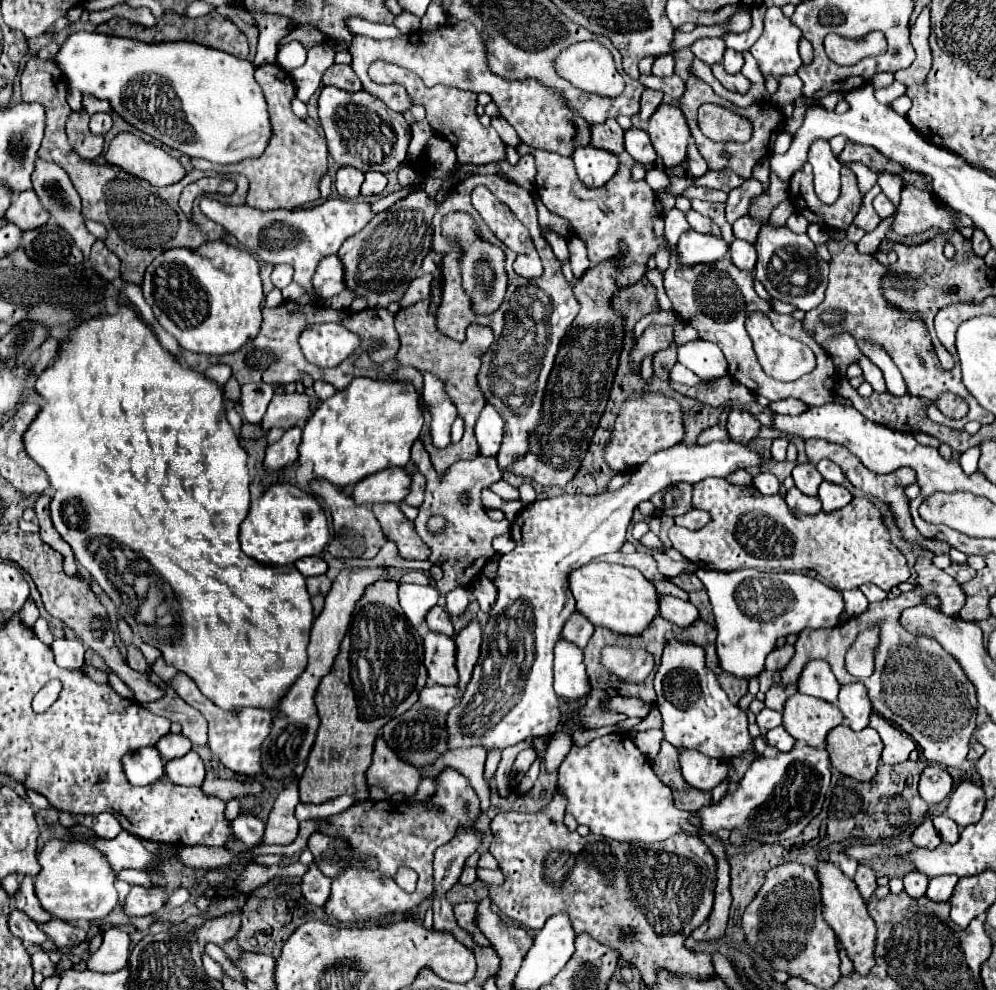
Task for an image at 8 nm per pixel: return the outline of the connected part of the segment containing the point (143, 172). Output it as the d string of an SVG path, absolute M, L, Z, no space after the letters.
M129 131L113 137L105 153L105 161L135 177L143 177L153 187L173 185L185 177L185 169L179 159Z

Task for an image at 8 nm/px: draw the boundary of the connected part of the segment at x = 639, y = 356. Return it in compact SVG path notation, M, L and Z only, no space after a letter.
M659 325L659 327L649 327L643 337L637 341L637 345L633 347L631 355L629 355L629 361L631 361L631 367L641 367L643 359L647 355L653 355L657 353L659 349L669 349L673 345L673 327L669 325Z

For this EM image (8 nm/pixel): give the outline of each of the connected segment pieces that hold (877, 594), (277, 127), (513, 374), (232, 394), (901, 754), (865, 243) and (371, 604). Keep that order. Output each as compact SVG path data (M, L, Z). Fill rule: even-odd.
M867 583L867 585L859 587L859 589L863 591L863 595L867 597L867 601L869 601L869 603L879 603L879 601L885 601L885 599L887 599L887 591L879 589L877 585L871 585L871 583Z
M261 65L255 71L255 79L261 85L269 105L273 137L265 153L257 161L243 161L235 165L235 171L249 179L247 205L261 211L269 211L269 209L281 209L281 207L293 209L309 201L315 201L319 197L317 183L327 173L327 155L329 155L327 141L291 111L295 85L287 71L283 71L279 65Z
M469 175L467 179L459 181L455 187L451 187L449 193L445 195L443 203L437 205L437 213L433 217L433 231L435 233L433 233L431 251L441 253L441 281L443 281L443 301L441 301L441 307L437 311L437 331L455 339L455 341L463 341L467 327L471 323L479 323L479 325L485 325L485 327L493 329L493 335L495 335L493 347L483 355L483 365L481 365L481 371L477 375L477 383L479 383L479 389L485 395L485 401L489 405L493 405L505 421L503 443L501 443L499 453L495 455L499 469L505 471L519 457L523 457L523 453L527 453L531 433L541 423L545 385L547 385L549 373L553 369L559 345L561 345L571 321L575 319L575 315L579 311L579 303L577 303L577 299L571 291L571 283L567 283L567 279L563 277L561 263L553 255L551 245L547 243L545 237L541 237L533 197L523 187L509 185L503 179L499 179L497 175ZM477 185L489 187L489 191L495 193L495 197L501 199L519 217L519 221L525 221L525 227L529 229L531 239L537 247L537 253L543 261L543 275L541 277L523 279L513 271L513 265L509 263L509 253L507 253L507 265L505 265L507 275L509 275L507 295L505 295L503 305L487 317L485 315L475 315L471 311L469 299L461 289L461 277L459 277L459 269L457 269L457 255L451 251L449 243L441 237L441 231L439 231L439 223L441 223L443 215L447 215L449 211L467 211L477 219L477 225L479 225L479 231L481 231L483 239L493 243L493 245L503 247L495 239L491 229L487 229L487 225L483 225L483 219L479 219L479 213L473 211L471 191Z
M231 377L231 379L223 385L223 393L225 393L225 397L231 399L231 401L235 403L237 409L239 409L239 389L241 389L241 385L235 381L235 377Z
M877 713L871 715L869 727L873 727L873 729L879 733L879 737L883 739L883 743L885 743L883 757L881 757L883 763L895 765L895 763L907 761L909 753L915 749L915 743L913 743L913 739L911 739L907 733L895 729L889 721L885 721L885 719L883 719L881 715L877 715Z
M895 211L891 216L883 219L874 231L864 235L859 243L857 243L857 249L860 253L873 255L878 250L881 241L886 236L886 232L891 227L896 214L897 211Z
M379 579L369 585L355 605L351 625L341 643L341 651L329 675L321 679L315 695L319 711L319 731L307 759L307 769L299 779L303 803L323 803L337 795L367 799L365 771L371 763L373 743L379 729L403 715L425 687L423 641L399 607L395 581Z

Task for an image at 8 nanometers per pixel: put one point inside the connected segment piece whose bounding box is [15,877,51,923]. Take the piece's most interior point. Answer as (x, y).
(25, 899)

